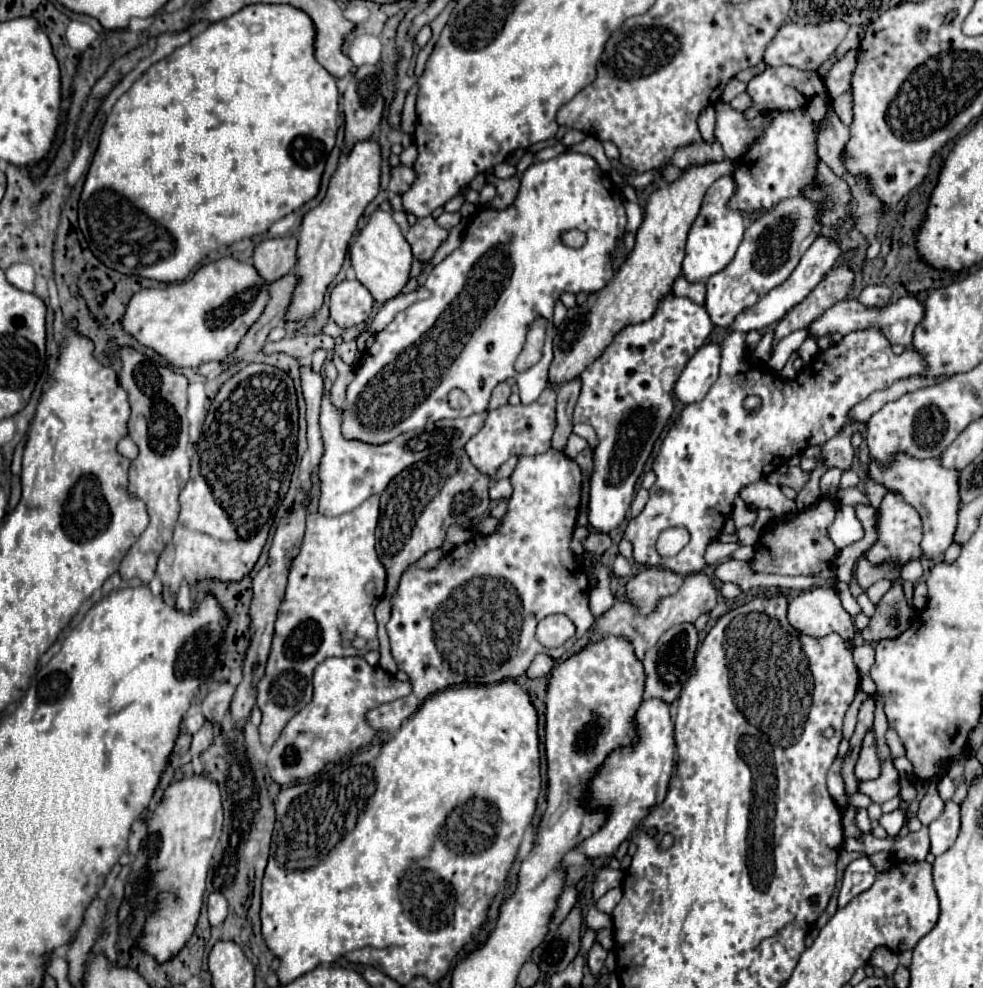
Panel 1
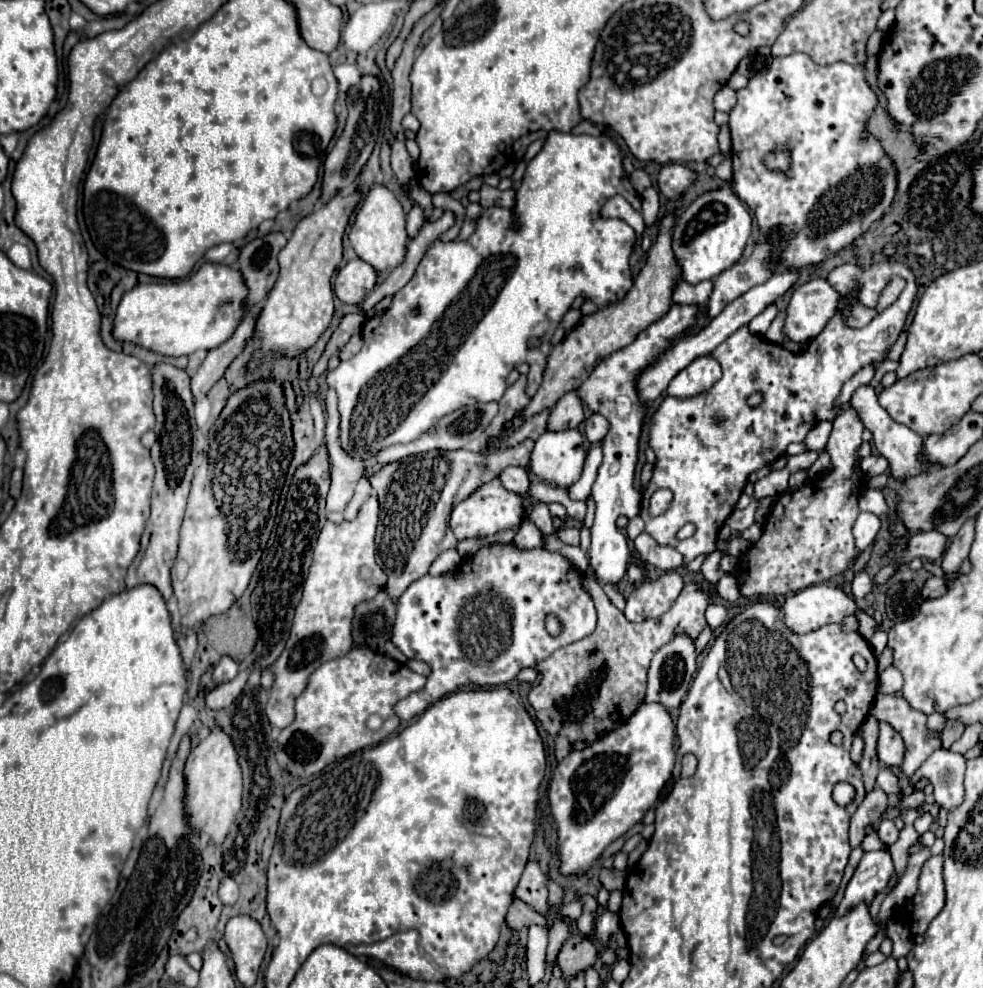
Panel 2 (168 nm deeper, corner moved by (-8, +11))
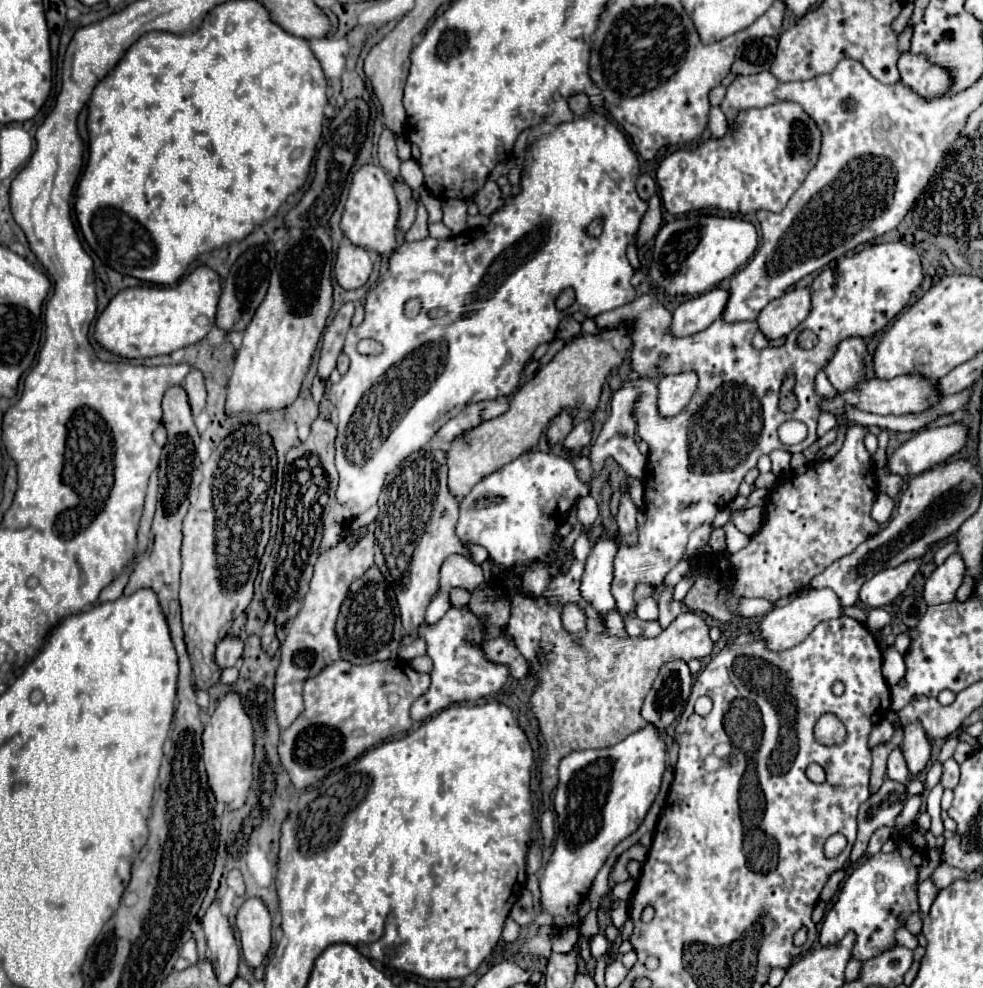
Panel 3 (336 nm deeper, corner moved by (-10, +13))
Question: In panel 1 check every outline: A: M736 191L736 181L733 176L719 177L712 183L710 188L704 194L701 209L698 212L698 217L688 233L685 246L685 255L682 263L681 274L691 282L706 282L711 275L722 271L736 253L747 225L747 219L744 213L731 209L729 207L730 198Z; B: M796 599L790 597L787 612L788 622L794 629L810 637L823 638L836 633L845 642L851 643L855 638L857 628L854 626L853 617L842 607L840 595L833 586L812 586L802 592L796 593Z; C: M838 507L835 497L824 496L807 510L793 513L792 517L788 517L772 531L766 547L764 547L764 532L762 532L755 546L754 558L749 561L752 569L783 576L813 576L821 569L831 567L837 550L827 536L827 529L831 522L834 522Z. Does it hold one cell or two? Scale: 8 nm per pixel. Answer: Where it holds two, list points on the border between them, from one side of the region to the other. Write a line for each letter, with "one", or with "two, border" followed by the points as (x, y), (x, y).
A: one
B: one
C: one

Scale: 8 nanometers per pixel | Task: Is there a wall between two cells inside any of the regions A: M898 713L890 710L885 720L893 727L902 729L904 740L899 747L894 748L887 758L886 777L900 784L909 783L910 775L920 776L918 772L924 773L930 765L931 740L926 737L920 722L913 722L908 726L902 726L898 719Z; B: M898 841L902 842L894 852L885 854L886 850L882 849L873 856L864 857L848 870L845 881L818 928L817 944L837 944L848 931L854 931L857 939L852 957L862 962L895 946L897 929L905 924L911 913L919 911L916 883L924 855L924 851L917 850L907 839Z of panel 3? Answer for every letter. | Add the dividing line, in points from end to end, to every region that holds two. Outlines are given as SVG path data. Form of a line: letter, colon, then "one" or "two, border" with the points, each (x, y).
A: two, border (899, 746), (906, 767), (911, 773)
B: one

